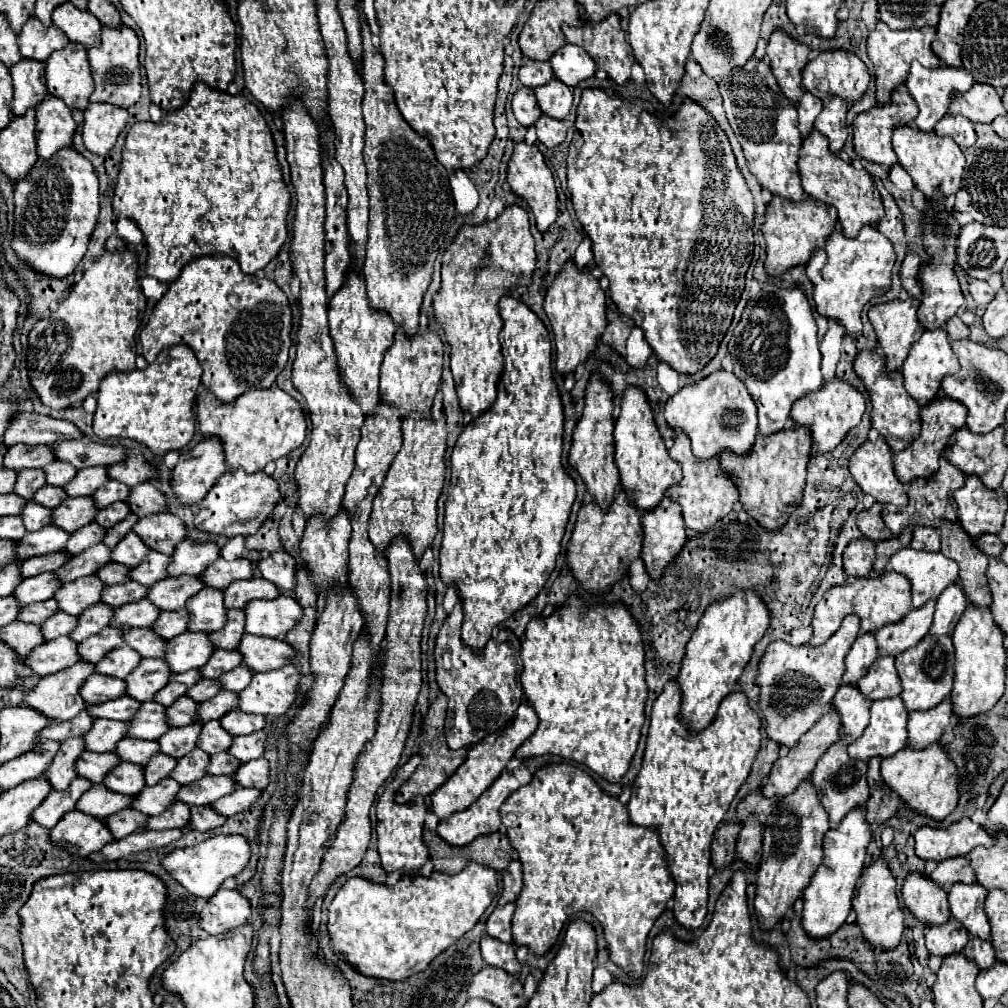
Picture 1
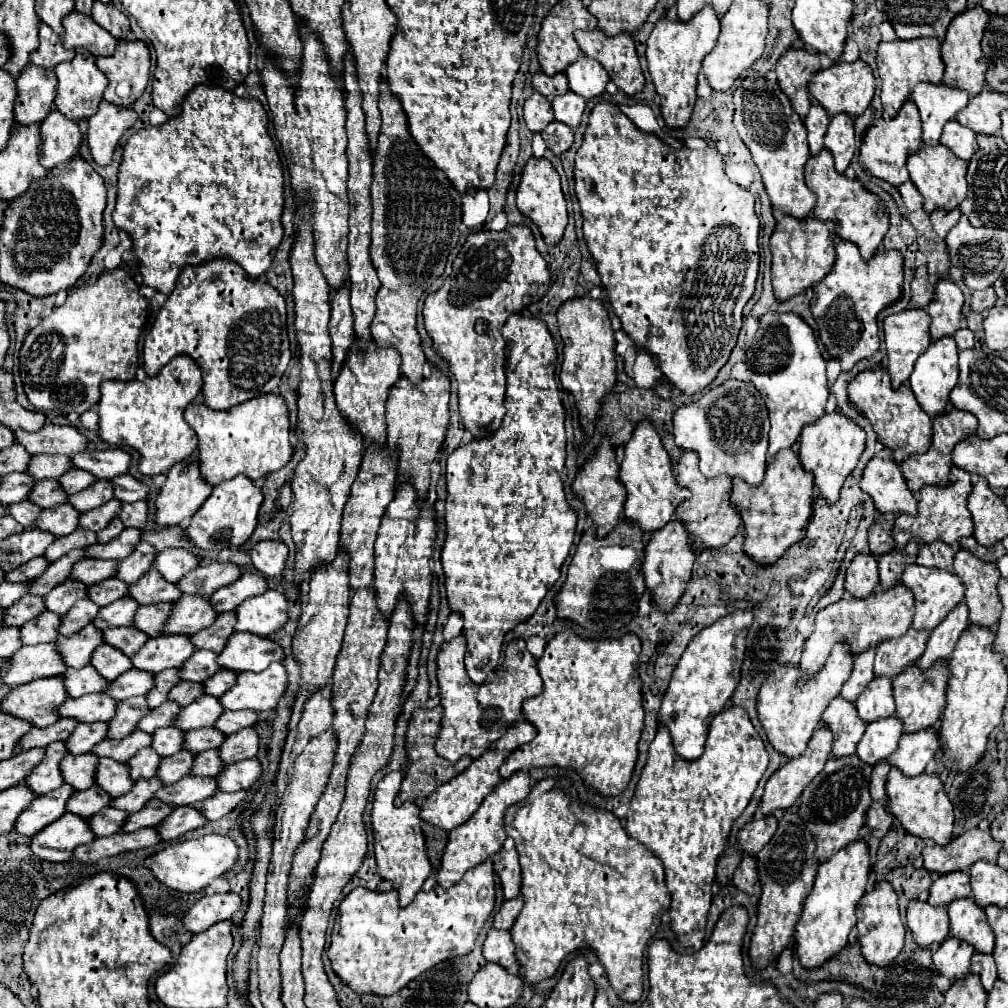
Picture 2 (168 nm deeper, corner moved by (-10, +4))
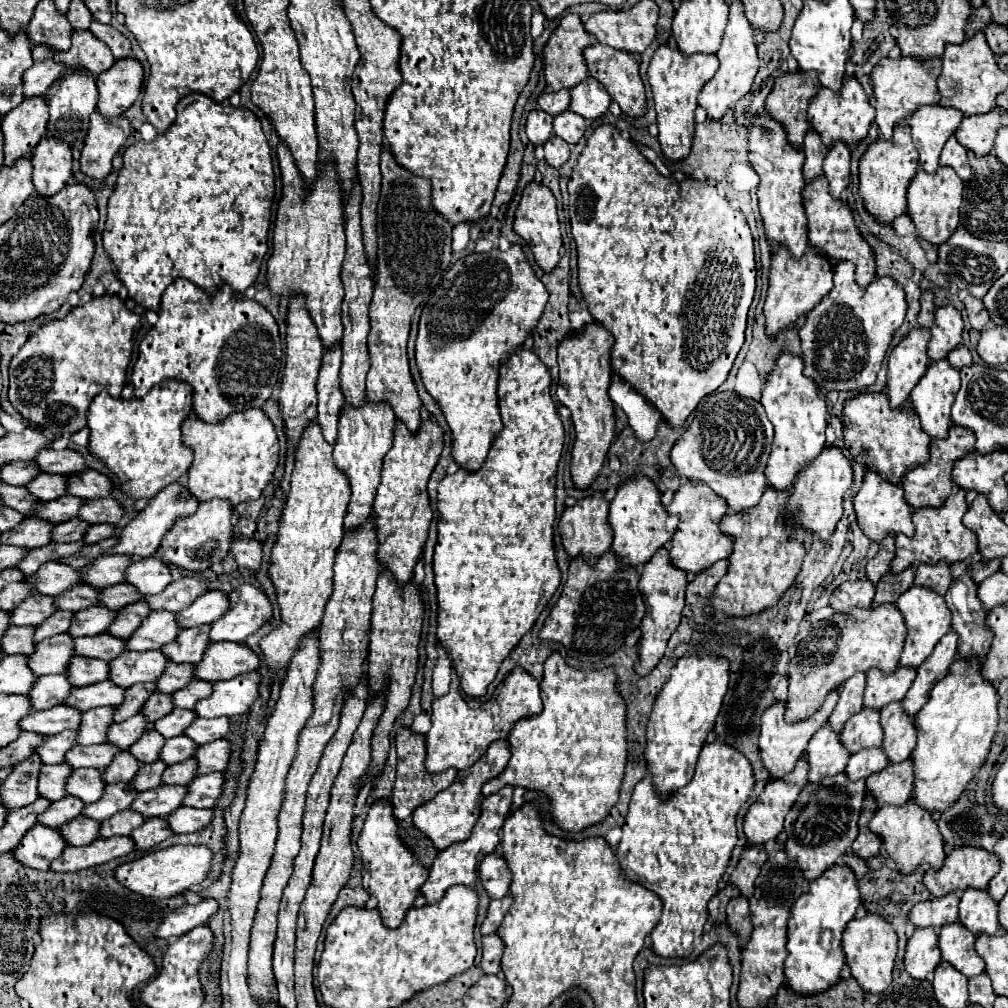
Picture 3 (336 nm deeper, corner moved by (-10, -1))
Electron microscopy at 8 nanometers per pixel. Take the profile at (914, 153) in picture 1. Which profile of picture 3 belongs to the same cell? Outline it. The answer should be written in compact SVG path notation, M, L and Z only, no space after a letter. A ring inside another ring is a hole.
M939 166L937 172L929 174L923 168L917 170L907 192L907 214L911 216L917 236L931 244L943 244L949 240L953 230L959 226L959 208L963 198L963 180L953 172L953 168Z

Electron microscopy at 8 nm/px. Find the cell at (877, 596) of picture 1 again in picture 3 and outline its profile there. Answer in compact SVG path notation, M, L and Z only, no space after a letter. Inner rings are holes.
M883 604L877 608L851 608L851 612L847 612L847 614L833 614L829 620L815 622L811 626L811 634L809 634L811 640L805 640L805 644L799 646L793 662L789 664L789 672L787 672L789 674L789 698L787 698L785 720L797 722L797 720L809 718L823 704L825 696L833 688L843 686L843 682L859 670L867 672L871 666L877 666L877 668L889 672L889 670L897 668L905 636L907 636L905 618L895 604Z

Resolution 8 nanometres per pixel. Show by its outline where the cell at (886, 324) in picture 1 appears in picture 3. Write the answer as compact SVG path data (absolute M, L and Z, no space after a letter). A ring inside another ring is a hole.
M913 328L889 354L887 368L887 396L891 408L899 408L919 378L927 370L927 342L931 334L927 328Z

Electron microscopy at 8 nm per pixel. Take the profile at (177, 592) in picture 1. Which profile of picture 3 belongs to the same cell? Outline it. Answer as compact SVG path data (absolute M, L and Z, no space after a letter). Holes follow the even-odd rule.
M125 582L101 590L101 604L105 604L107 608L113 608L113 610L121 610L121 608L125 608L133 602L141 602L145 598L147 596L137 592L137 588L133 584L125 584Z

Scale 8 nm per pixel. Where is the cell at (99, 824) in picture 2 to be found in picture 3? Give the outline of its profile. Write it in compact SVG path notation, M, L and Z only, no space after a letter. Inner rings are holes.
M77 816L77 820L71 820L65 828L61 828L61 834L71 846L89 846L99 838L99 830L101 822L87 816Z

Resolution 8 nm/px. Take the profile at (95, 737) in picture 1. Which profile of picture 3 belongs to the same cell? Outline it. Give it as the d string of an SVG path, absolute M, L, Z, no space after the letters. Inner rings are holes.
M65 730L55 736L47 736L45 744L37 748L37 754L45 764L61 764L65 762L65 754L77 744L77 730Z

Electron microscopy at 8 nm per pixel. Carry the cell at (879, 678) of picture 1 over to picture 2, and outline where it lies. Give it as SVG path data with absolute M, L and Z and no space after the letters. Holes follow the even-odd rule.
M887 677L873 679L867 685L867 689L859 695L859 699L855 701L855 707L859 707L859 717L865 723L873 723L877 719L891 717L895 713L891 679Z

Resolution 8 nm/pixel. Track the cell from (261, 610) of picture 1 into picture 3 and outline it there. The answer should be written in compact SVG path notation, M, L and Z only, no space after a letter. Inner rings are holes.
M241 584L229 594L231 610L211 624L211 642L245 642L263 624L273 620L273 606L265 592L251 584Z

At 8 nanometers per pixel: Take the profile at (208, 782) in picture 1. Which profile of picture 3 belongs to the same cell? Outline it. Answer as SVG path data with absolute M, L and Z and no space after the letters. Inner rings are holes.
M163 784L161 788L145 790L137 800L133 802L133 810L141 812L143 816L169 816L175 812L179 806L183 806L183 798L187 796L187 786L167 786Z

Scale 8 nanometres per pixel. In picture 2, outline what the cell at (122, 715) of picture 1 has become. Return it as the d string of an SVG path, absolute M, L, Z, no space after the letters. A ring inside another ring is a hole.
M89 693L81 699L65 699L57 709L59 719L77 719L79 723L109 721L115 715L115 699L105 693Z

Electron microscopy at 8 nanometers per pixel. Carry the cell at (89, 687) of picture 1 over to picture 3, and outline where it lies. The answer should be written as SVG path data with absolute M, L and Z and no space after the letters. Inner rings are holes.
M65 674L39 676L37 688L33 688L33 692L29 692L29 696L33 700L35 710L47 710L47 708L53 708L57 704L63 704L73 688L75 686L71 684L69 676L65 676Z

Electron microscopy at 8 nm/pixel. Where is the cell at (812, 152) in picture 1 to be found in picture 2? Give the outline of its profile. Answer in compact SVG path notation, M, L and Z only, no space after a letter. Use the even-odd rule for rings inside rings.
M823 149L817 157L811 157L807 161L805 183L809 191L813 191L817 197L813 217L819 221L837 223L835 235L843 241L855 243L863 259L869 261L881 247L881 239L885 237L885 231L889 229L889 219L883 213L883 203L875 195L871 195L857 179L847 179L845 175L839 175L833 167L833 157L827 149Z

